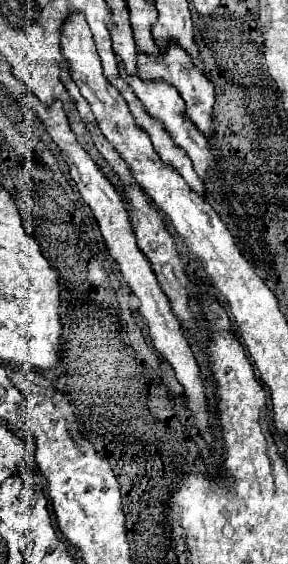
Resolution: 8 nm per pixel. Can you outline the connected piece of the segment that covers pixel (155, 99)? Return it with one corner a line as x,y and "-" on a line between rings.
118,61
118,73
122,73
124,81
134,89
134,93
138,95
138,99
142,101
142,105
144,105
144,109
150,113
150,117
162,121
164,127
166,127
166,131
172,135
174,143
176,143
178,147
182,147
182,149
188,153
188,157
190,157
192,163
194,163
194,171
196,171
202,179
206,179
206,177
208,177
208,167
210,167
210,163
212,163
212,151
208,149
206,137
204,137
202,133
198,133
198,129
194,129
194,123
190,121
190,117
186,117
186,111
184,111
180,93
174,91
174,87
164,85
164,83
160,83
160,81
158,81
158,83
156,83
156,81
142,81
142,79
136,77
136,75
130,77
130,75
126,73
126,69
122,69
122,61

